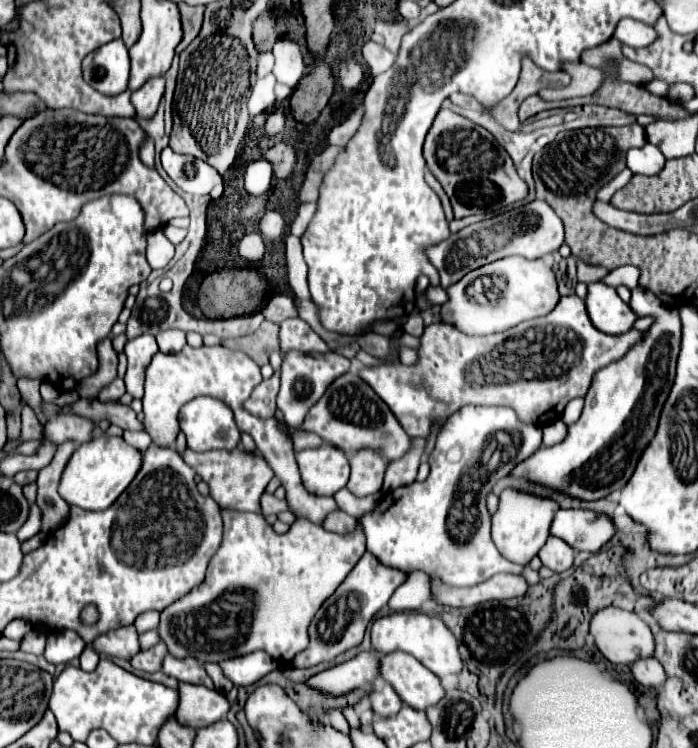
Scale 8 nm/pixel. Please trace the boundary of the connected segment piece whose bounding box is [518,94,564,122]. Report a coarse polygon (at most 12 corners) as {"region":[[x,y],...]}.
{"region":[[538,94],[528,96],[518,108],[518,118],[564,108],[564,102],[546,102]]}

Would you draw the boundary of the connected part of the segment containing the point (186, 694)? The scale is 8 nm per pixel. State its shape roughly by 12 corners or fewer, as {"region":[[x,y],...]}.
{"region":[[180,684],[176,720],[196,730],[232,706],[222,692]]}

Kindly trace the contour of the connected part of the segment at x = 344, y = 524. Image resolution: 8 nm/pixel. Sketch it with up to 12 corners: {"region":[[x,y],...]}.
{"region":[[338,510],[324,524],[336,534],[356,530],[356,518]]}

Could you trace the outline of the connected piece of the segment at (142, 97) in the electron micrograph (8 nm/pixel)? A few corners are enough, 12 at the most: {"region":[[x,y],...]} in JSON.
{"region":[[154,76],[132,92],[136,116],[152,118],[166,88],[164,76]]}

